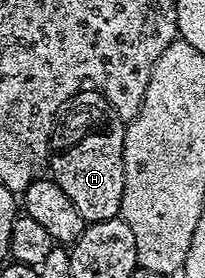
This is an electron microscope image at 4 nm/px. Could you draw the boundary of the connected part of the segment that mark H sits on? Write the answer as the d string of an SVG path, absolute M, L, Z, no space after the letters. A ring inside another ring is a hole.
M114 124L110 132L102 132L102 136L90 136L86 144L78 144L74 152L66 152L62 160L49 160L48 168L52 179L68 194L72 206L80 210L80 214L89 223L115 219L122 211L122 195L124 194L124 138L126 124Z

